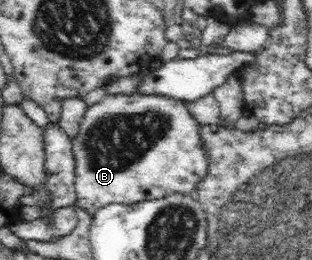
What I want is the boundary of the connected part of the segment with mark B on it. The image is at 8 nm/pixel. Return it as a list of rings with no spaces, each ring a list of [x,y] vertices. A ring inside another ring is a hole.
[[[106,94],[100,102],[87,108],[77,134],[71,138],[71,152],[75,160],[75,205],[93,215],[114,203],[134,204],[162,198],[170,191],[195,193],[207,167],[207,158],[199,140],[199,126],[184,108],[182,100],[156,94]]]

